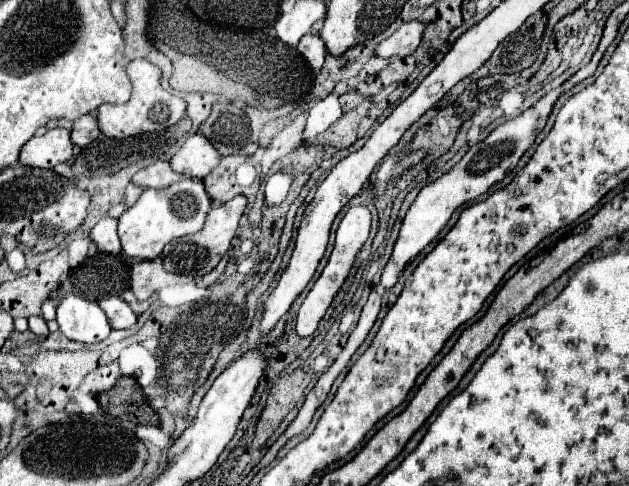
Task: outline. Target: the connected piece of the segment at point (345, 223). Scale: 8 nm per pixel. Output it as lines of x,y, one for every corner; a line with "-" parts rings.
351,206
347,210
347,214
343,216
339,228
337,228
337,240
335,240
335,248
331,252
331,258
323,270
323,274
319,276
319,280
313,284
313,288
309,290
307,298
303,300
301,308
299,308
299,314
297,314
297,320
295,320
295,330
299,336
311,336
317,326
319,326
319,320
323,318
325,310
329,308
333,296
339,292
339,288
343,286
349,270
351,270
351,264
357,256
357,252
361,250
361,246
365,244
367,236
369,236
369,226
371,226
371,212
365,208
365,206

